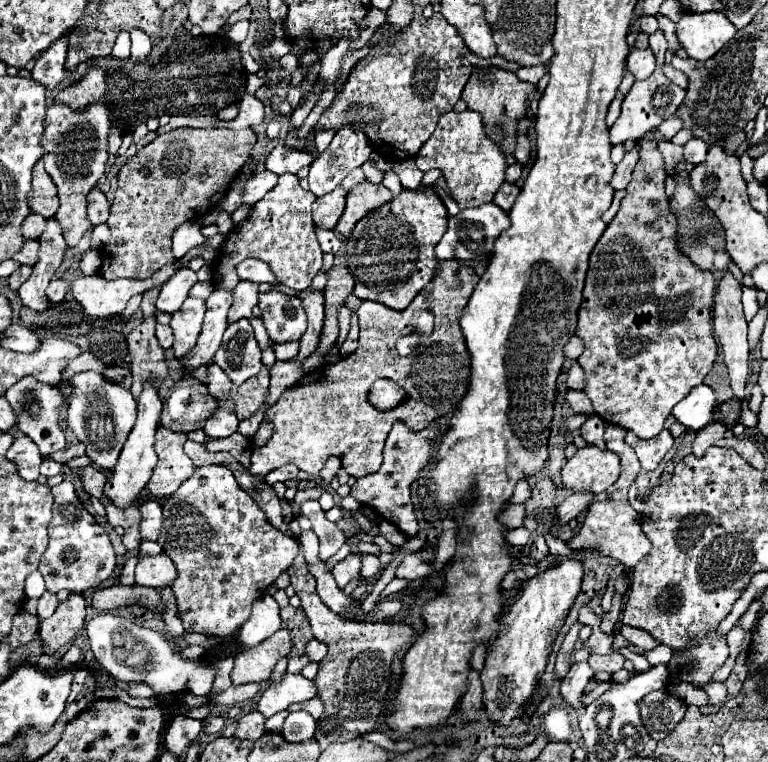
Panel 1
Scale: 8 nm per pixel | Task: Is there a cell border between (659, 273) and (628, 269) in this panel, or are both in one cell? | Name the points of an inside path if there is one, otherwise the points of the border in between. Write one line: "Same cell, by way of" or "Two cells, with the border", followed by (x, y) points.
Same cell, by way of (651, 266)

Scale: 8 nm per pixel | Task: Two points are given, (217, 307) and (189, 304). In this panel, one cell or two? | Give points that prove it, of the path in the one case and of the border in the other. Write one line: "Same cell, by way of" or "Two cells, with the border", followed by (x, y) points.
Two cells, with the border (182, 363), (185, 361), (185, 356), (188, 356), (189, 352), (192, 352), (192, 349), (196, 346), (200, 336), (207, 309), (205, 302)

